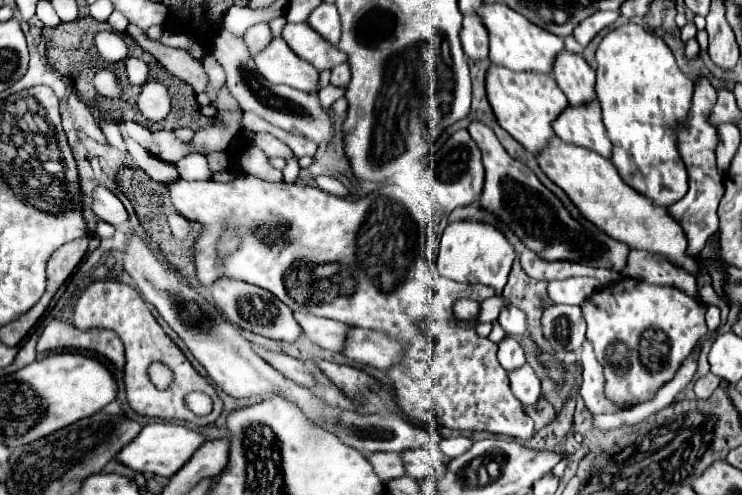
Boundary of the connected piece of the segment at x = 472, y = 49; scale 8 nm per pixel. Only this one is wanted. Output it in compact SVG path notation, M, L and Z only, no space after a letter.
M465 15L461 27L463 51L469 59L485 59L489 53L489 37L477 15Z

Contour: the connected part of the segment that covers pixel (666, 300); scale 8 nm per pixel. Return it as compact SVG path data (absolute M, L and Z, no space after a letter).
M625 277L613 283L613 287L605 287L599 293L595 293L589 301L581 303L581 307L583 317L587 321L587 339L595 347L597 361L603 365L605 397L619 409L651 401L657 395L657 391L675 377L683 361L693 351L695 343L707 333L705 325L707 303L701 299L697 301L693 297L687 297L681 289L669 285L649 285L645 281Z

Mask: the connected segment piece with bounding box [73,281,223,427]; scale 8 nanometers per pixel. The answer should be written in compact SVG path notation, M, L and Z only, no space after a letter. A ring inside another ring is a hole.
M93 281L85 293L79 297L73 312L73 325L79 329L93 329L93 327L105 327L113 329L121 341L125 343L125 391L129 405L139 413L139 415L149 415L149 417L163 417L163 419L179 419L193 423L197 427L211 425L223 411L223 401L219 399L217 391L209 385L205 377L201 377L191 363L185 359L185 355L179 351L179 347L165 335L161 325L155 321L151 315L149 307L141 299L141 295L123 283L117 281ZM161 361L173 371L173 383L167 389L157 389L151 379L149 379L149 365ZM191 391L201 391L213 399L213 411L205 417L199 417L189 411L185 405L185 395Z

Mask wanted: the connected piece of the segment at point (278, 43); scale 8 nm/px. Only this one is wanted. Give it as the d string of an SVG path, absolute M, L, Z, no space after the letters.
M281 37L273 39L263 51L257 53L257 71L271 83L285 83L299 91L313 91L319 73L307 61L301 61Z

